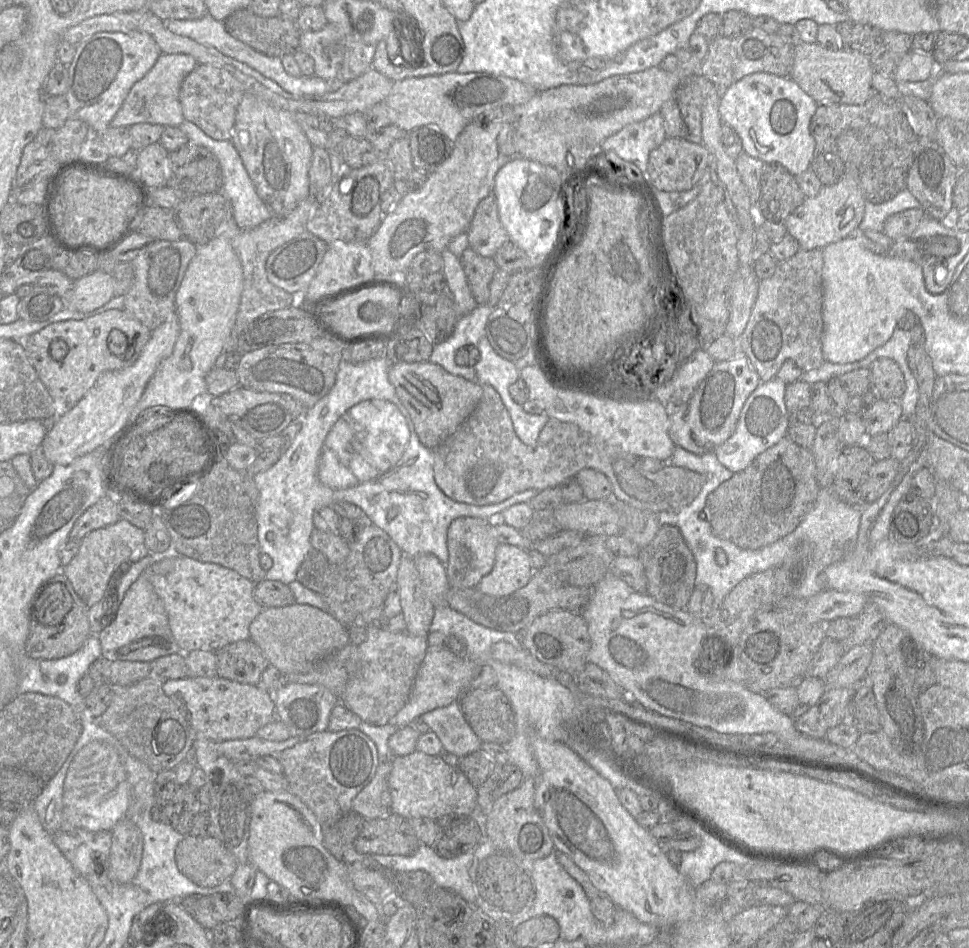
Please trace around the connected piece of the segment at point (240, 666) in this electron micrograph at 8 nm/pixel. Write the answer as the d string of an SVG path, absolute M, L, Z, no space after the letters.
M250 639L231 643L215 655L218 677L251 686L260 685L262 673L270 664Z

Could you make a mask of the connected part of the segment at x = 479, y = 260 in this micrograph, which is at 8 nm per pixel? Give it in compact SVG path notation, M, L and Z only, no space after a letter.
M470 247L464 250L459 259L476 303L487 304L490 283L498 268L495 261L492 257L477 254Z

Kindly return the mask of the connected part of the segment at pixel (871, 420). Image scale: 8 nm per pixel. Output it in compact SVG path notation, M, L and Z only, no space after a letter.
M879 399L862 415L868 436L888 433L902 419L902 407L897 400Z

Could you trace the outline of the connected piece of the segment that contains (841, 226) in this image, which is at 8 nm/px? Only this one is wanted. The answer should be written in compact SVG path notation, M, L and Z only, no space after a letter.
M847 130L838 136L836 146L845 165L841 179L834 185L822 186L817 195L806 197L785 220L787 233L798 241L800 250L823 249L851 236L863 219L866 199L859 183L859 169L864 157L864 139L857 131Z

